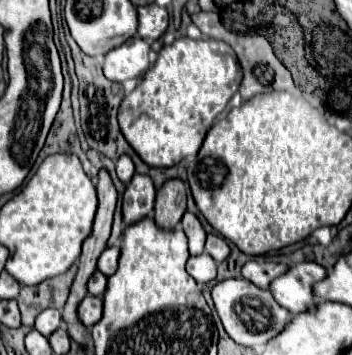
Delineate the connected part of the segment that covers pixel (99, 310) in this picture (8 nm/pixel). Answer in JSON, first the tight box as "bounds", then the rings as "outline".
{"bounds":[77,296,103,328],"outline":[[[85,296],[77,306],[77,316],[79,316],[81,324],[85,324],[87,328],[91,328],[95,322],[99,322],[101,314],[103,314],[103,302],[97,296]]]}

